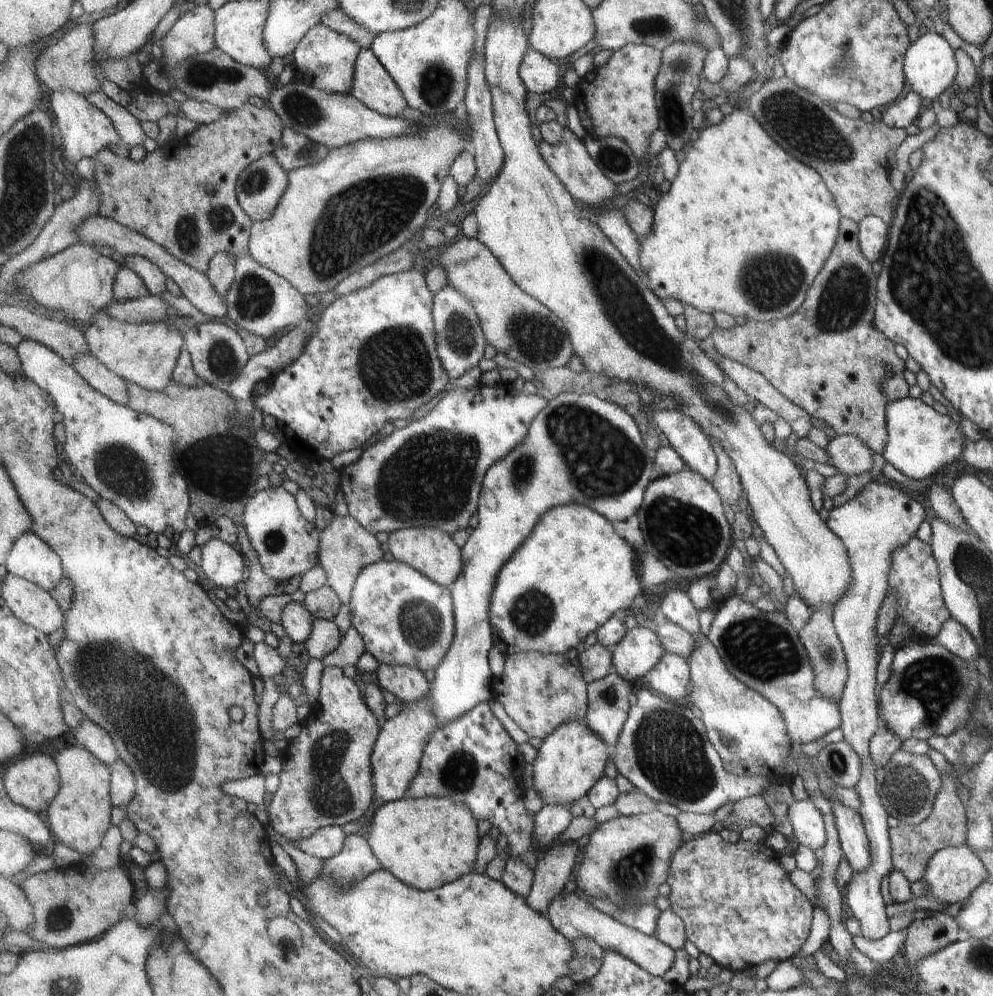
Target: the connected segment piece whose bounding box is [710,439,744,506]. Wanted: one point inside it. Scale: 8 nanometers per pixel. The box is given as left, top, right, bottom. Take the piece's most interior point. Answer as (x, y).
(727, 482)

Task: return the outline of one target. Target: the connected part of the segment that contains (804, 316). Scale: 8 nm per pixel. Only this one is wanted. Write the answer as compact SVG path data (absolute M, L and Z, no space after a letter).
M841 217L833 251L796 312L766 322L748 319L746 324L731 329L716 327L708 341L720 355L757 370L784 398L805 410L811 418L830 424L838 436L856 437L873 453L881 454L888 438L886 405L908 397L909 384L903 379L905 361L896 355L895 344L875 327L876 274L860 250L858 233L858 223Z

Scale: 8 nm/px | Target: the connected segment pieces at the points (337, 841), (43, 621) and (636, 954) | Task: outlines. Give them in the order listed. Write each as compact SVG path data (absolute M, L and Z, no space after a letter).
M340 825L324 827L311 839L302 839L296 847L304 852L323 859L339 855L347 845L349 834Z
M12 573L5 577L2 585L6 602L26 624L48 634L54 634L67 624L66 610L52 592L41 585Z
M578 893L558 895L552 901L548 915L554 926L570 937L570 940L594 939L605 950L621 952L657 977L666 976L676 964L677 950L675 948L668 946L658 937L651 937L637 928L624 924L620 919L606 914L594 903L584 900Z

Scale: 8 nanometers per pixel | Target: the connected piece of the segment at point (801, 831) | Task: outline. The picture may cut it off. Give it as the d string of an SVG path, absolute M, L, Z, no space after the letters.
M794 801L789 806L788 818L800 845L814 851L826 844L824 817L812 801Z

